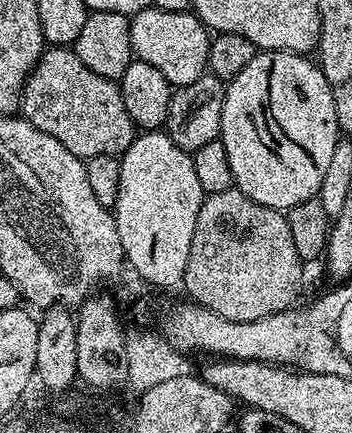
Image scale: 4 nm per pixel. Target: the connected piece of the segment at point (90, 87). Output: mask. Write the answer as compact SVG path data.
M50 48L43 53L24 84L20 114L83 160L101 154L120 156L136 137L134 121L124 108L117 81L96 76L70 48Z

